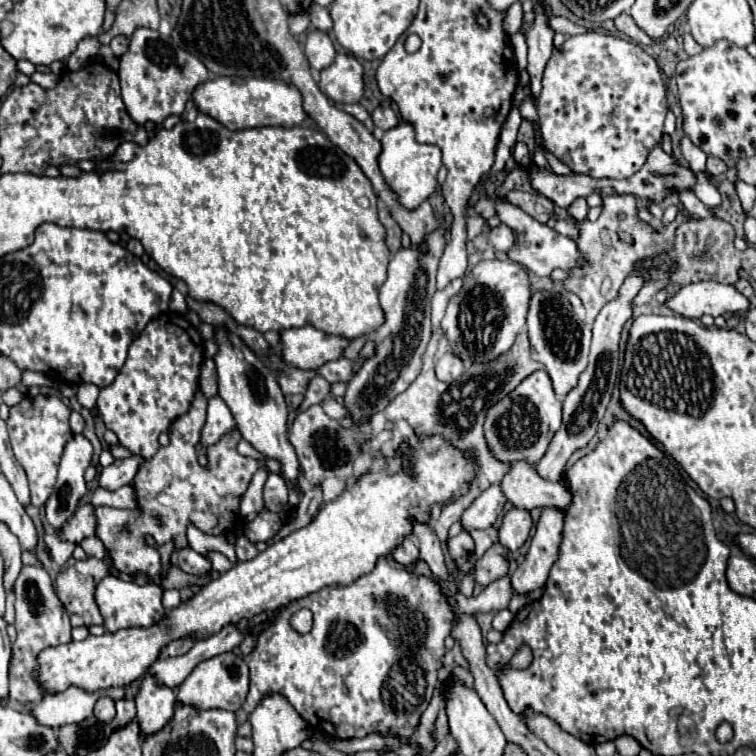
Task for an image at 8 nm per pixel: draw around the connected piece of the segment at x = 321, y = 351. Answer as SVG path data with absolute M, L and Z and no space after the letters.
M304 326L280 332L280 344L284 362L302 370L316 370L326 362L338 360L350 340L344 336L324 334L314 326Z

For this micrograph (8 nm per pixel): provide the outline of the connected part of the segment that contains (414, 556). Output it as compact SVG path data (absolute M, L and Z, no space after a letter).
M406 538L394 552L392 552L394 560L402 566L412 566L420 560L420 552L416 548L416 540L414 538Z

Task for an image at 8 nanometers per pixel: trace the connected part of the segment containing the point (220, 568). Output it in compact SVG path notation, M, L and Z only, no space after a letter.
M210 552L210 554L206 554L206 556L210 558L210 562L212 562L212 568L214 568L216 572L220 572L220 574L224 574L224 572L228 572L228 568L232 568L230 560L228 560L224 554Z

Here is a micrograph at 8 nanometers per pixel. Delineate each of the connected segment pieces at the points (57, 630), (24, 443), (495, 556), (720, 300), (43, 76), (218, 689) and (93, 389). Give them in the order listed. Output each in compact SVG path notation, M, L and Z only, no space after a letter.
M24 566L14 584L14 592L16 592L14 626L16 626L18 638L16 638L12 662L10 662L10 698L18 702L38 702L44 696L44 688L40 688L40 682L36 680L38 654L44 648L72 642L70 616L60 604L48 572L40 566Z
M26 396L22 398L20 404L10 408L10 418L8 418L8 432L10 432L10 442L16 460L20 466L26 470L28 482L30 482L30 498L32 506L42 508L54 488L56 474L58 474L58 464L60 456L64 452L64 444L72 438L72 430L68 426L68 416L70 410L68 406L56 398L56 396Z
M496 542L484 552L482 564L480 564L480 560L476 560L472 564L468 558L464 558L460 564L460 574L472 574L476 584L488 586L490 582L508 574L508 568L510 568L508 554L510 554L508 548L504 548L500 542Z
M696 282L684 286L676 296L666 300L666 306L680 316L698 320L704 314L722 316L726 312L742 316L750 308L750 300L742 296L734 286L720 282Z
M36 71L30 76L30 81L42 86L43 88L51 89L58 83L58 77L52 72L41 73Z
M224 652L220 656L200 662L194 668L194 672L184 680L184 684L180 686L176 700L180 704L188 704L196 710L219 708L235 712L244 704L246 694L248 694L248 666L246 666L246 662L242 658L238 658L234 652Z
M82 384L76 392L76 400L80 402L80 406L84 408L94 408L96 406L96 398L98 398L100 388L94 384Z

